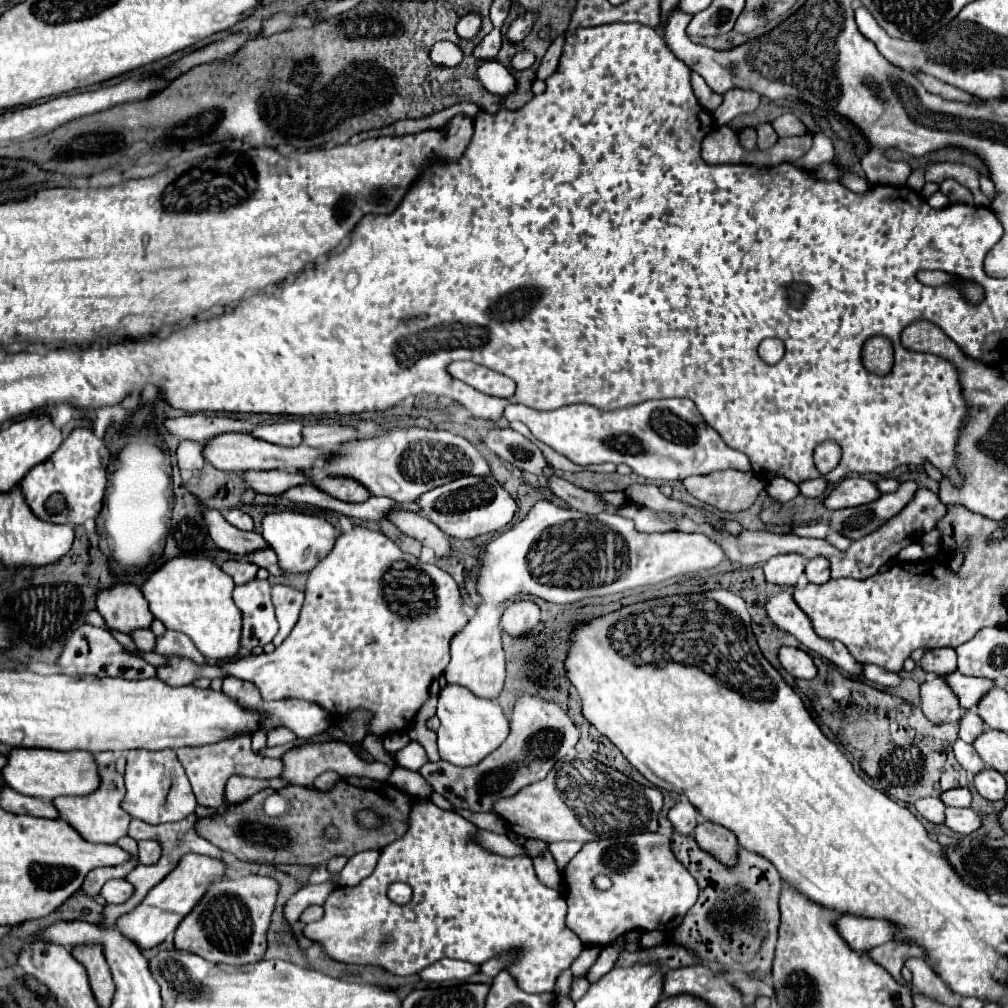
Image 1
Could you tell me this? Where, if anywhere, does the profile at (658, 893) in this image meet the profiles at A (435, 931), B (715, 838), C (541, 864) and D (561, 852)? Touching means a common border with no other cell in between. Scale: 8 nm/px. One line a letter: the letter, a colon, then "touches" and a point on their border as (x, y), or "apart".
A: touches (565, 921)
B: apart
C: touches (563, 883)
D: touches (570, 859)

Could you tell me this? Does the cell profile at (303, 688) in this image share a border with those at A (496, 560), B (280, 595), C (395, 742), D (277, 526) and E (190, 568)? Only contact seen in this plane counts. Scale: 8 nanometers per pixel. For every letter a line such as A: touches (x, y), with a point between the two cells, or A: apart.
A: touches (449, 645)
B: touches (296, 621)
C: touches (395, 732)
D: touches (326, 553)
E: touches (232, 658)

